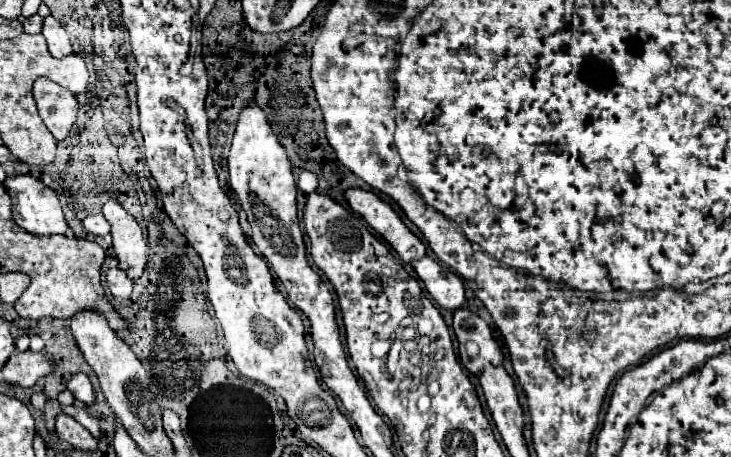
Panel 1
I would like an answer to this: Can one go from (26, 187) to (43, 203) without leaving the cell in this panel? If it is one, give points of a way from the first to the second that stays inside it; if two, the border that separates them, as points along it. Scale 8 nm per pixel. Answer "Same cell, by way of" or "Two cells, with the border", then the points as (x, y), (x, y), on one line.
Same cell, by way of (33, 197)

